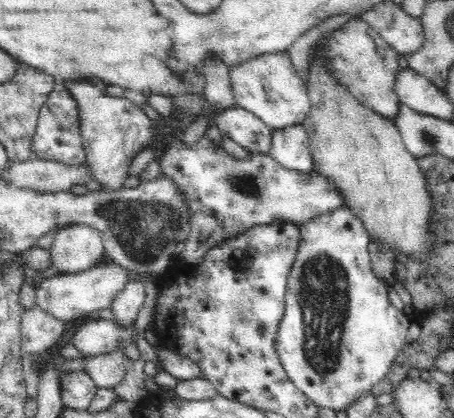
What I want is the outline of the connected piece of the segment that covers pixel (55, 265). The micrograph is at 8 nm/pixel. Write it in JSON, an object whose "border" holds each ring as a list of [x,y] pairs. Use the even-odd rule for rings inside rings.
{"border":[[[79,224],[57,230],[48,251],[50,267],[65,274],[83,272],[105,258],[100,233]]]}

